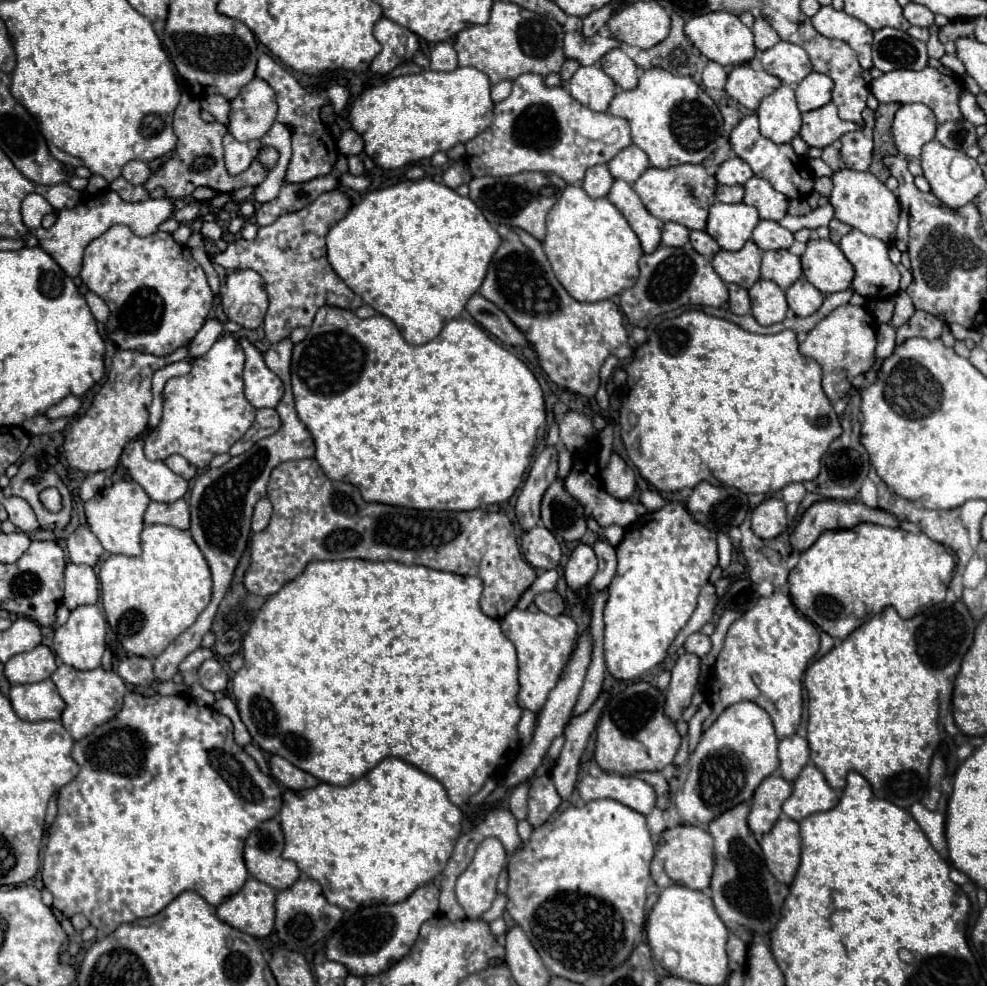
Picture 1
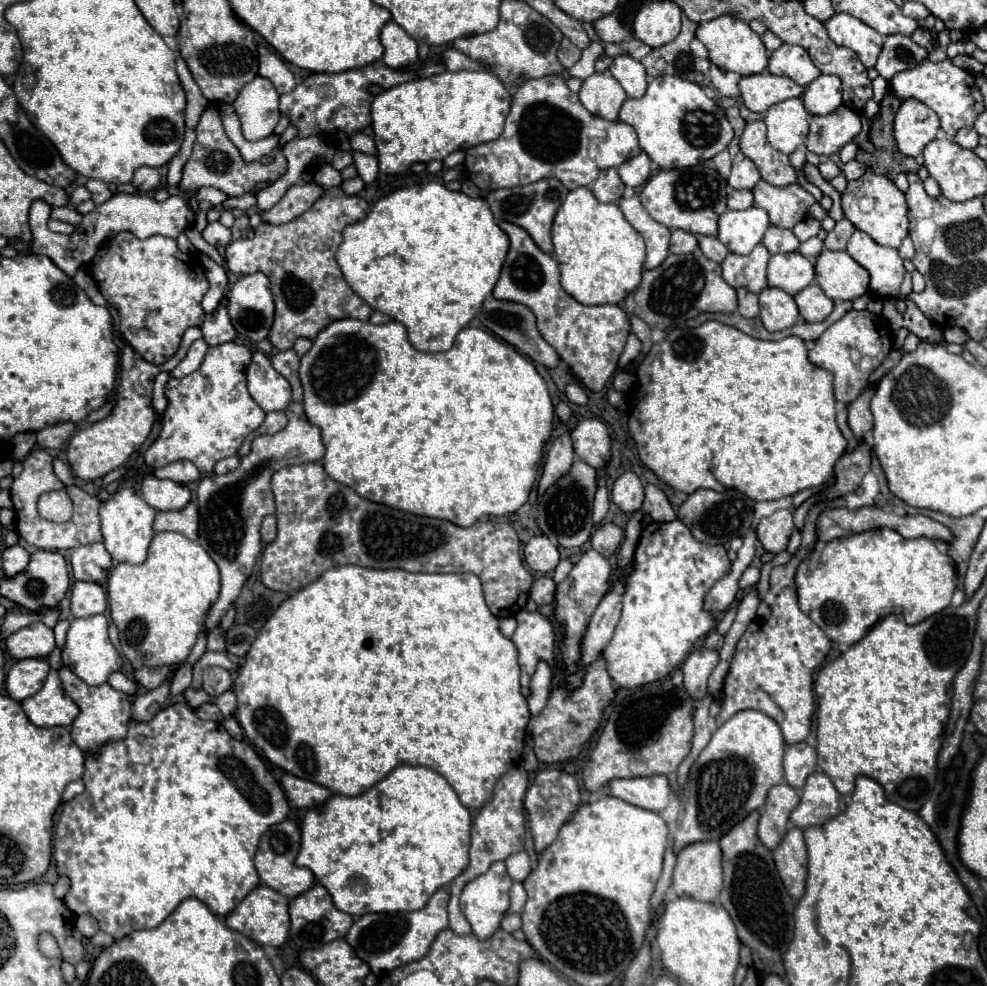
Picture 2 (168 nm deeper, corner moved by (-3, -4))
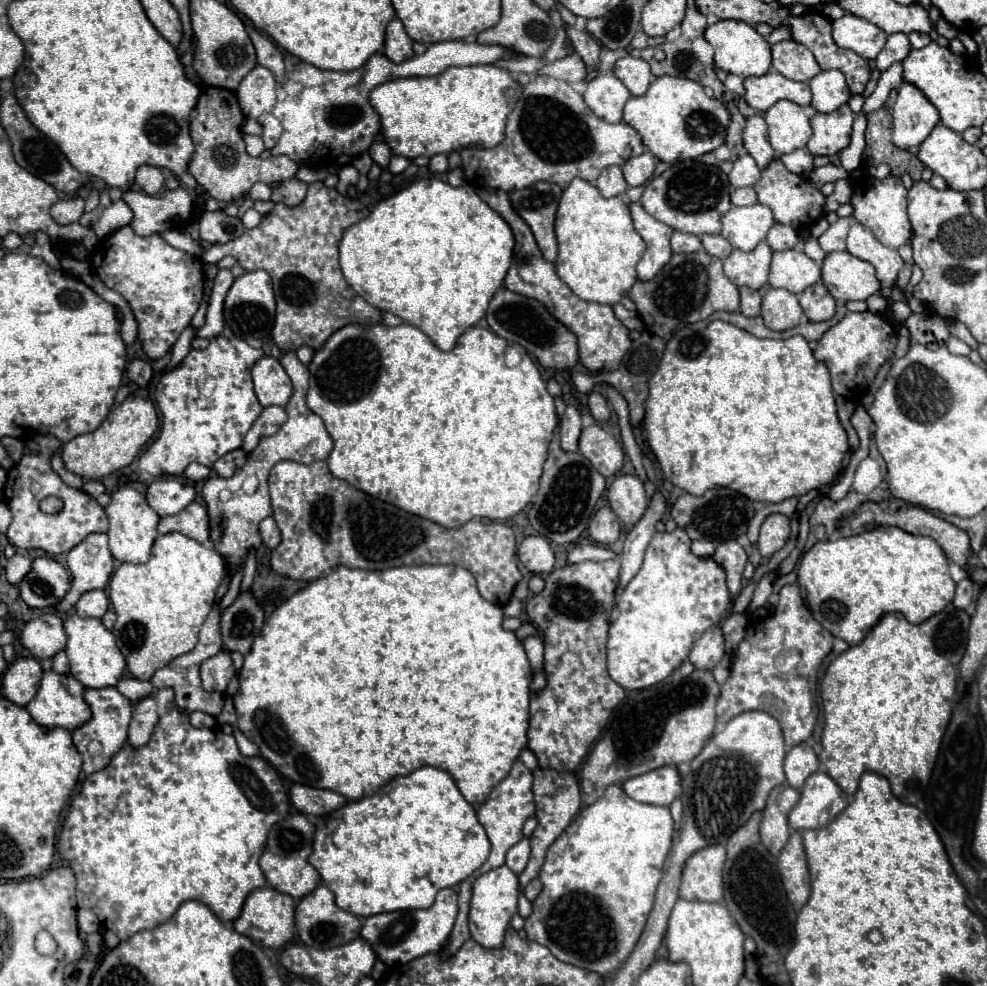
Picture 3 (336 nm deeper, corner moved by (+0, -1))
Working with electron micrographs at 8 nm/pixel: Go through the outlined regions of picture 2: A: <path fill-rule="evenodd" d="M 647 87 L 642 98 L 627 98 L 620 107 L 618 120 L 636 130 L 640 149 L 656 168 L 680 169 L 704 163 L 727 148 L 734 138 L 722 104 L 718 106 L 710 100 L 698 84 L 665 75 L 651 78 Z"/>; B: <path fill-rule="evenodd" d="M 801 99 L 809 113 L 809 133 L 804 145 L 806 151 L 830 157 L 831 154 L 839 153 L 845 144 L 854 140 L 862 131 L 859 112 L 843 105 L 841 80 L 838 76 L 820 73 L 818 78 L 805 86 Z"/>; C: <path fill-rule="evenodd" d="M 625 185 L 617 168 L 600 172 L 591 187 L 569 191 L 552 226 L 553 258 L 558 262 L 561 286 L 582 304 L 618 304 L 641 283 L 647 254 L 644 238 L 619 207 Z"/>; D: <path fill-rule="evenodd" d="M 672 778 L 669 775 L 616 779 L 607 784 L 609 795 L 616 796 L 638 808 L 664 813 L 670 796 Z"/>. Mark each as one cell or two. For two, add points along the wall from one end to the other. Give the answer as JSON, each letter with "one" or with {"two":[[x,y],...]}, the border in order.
{"A":"one","B":{"two":[[842,105],[830,113],[809,115]]},"C":{"two":[[591,187],[591,192],[600,201],[618,203]]},"D":"one"}

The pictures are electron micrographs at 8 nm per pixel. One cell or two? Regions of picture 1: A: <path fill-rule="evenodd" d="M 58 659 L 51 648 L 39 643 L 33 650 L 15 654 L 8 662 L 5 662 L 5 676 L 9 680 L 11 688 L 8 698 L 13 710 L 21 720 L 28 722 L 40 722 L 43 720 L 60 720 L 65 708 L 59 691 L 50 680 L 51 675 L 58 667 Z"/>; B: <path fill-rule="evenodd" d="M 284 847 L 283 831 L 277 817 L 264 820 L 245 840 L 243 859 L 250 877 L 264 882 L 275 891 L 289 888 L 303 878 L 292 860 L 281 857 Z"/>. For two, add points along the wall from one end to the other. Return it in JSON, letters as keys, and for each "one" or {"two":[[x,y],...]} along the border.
{"A":{"two":[[49,679],[29,683],[10,684]]},"B":"one"}

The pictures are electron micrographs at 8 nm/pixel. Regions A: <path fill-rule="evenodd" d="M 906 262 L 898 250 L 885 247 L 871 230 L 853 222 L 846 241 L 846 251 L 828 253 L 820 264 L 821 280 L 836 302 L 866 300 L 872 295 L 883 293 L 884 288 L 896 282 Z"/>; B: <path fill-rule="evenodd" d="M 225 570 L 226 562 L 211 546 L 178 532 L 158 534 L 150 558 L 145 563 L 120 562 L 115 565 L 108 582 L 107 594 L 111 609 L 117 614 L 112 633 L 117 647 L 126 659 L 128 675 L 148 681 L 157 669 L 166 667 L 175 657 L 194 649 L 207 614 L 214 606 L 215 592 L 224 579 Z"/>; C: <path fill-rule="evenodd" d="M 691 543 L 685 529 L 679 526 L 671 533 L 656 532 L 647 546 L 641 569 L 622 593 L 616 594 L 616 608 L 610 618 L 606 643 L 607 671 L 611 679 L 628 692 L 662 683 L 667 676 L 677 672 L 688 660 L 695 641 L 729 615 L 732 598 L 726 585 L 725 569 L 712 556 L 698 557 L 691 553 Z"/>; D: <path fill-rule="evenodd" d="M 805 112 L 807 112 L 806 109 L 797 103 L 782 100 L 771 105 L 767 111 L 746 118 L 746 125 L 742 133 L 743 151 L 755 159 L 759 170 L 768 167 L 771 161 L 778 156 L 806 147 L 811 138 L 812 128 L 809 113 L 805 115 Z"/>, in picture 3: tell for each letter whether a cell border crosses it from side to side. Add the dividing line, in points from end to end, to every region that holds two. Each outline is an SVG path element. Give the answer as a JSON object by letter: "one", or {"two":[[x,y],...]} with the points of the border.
{"A":{"two":[[846,250],[866,260],[872,266],[876,278],[884,287]]},"B":"one","C":"one","D":{"two":[[763,113],[768,141],[777,156]]}}

